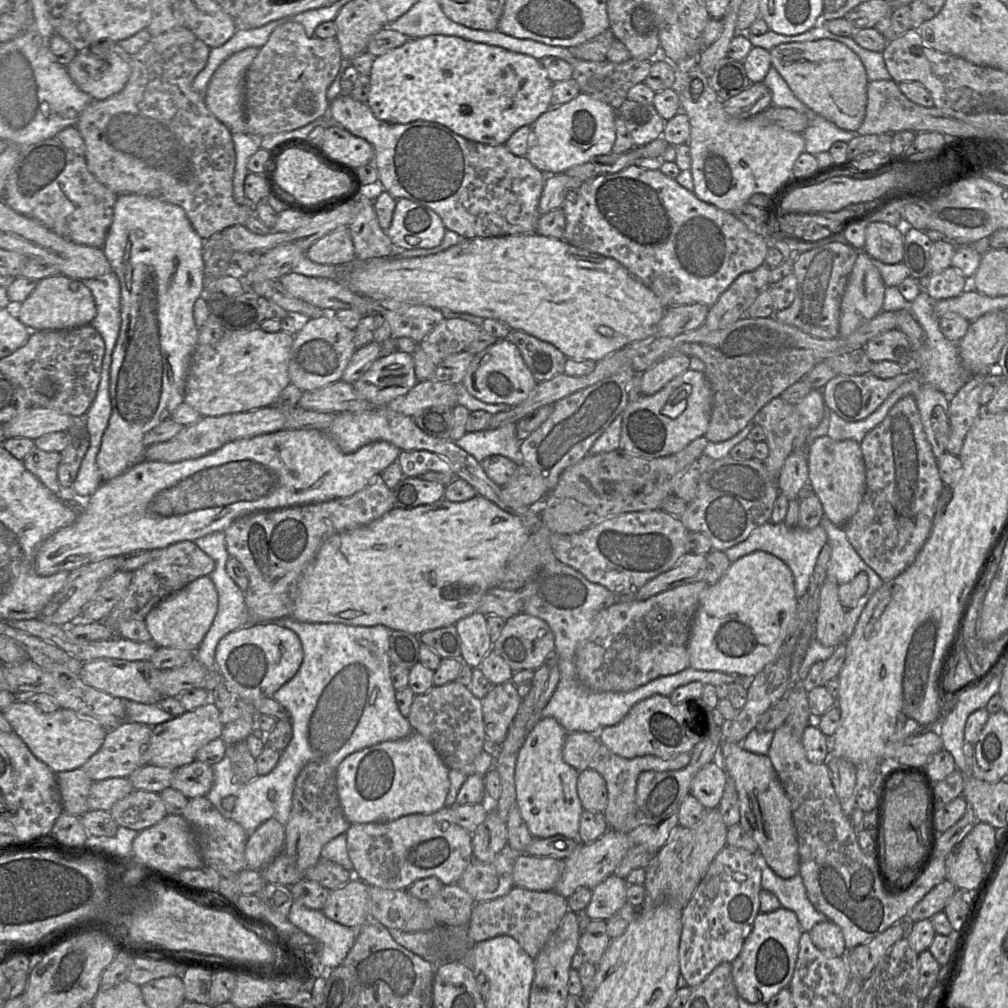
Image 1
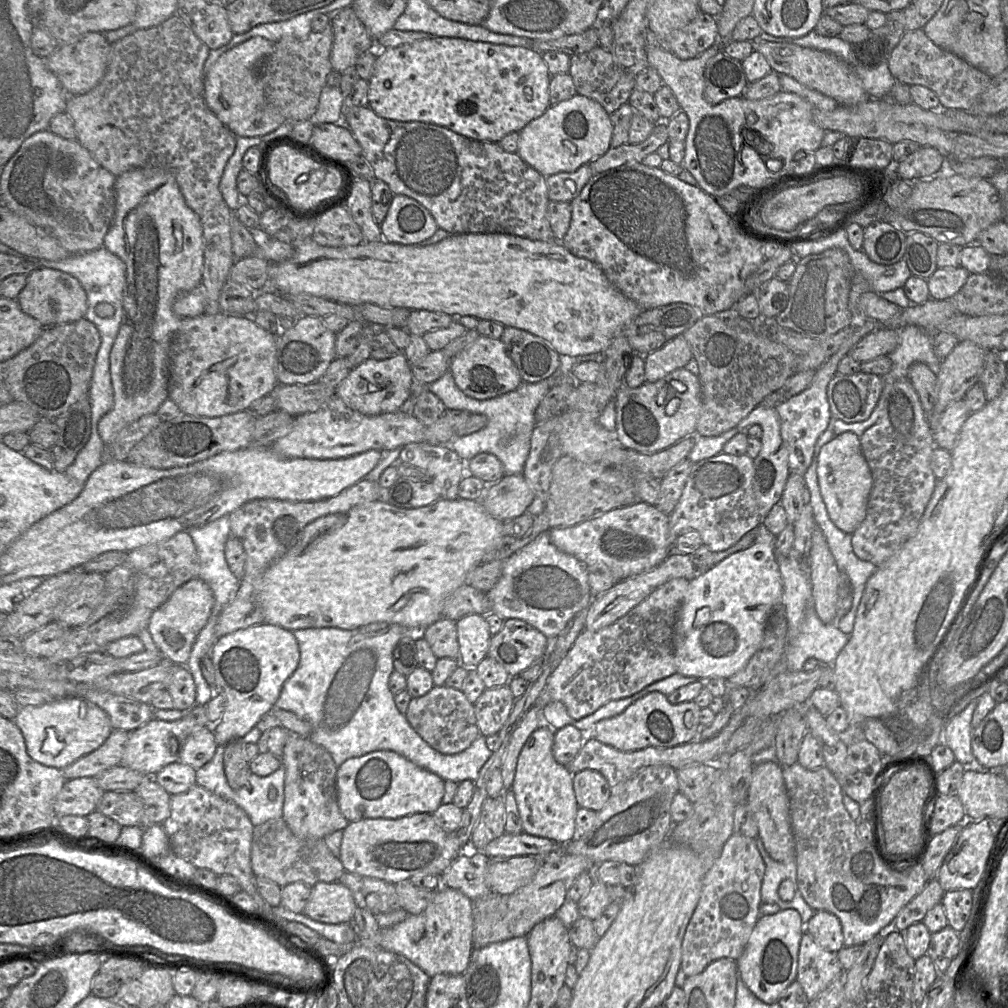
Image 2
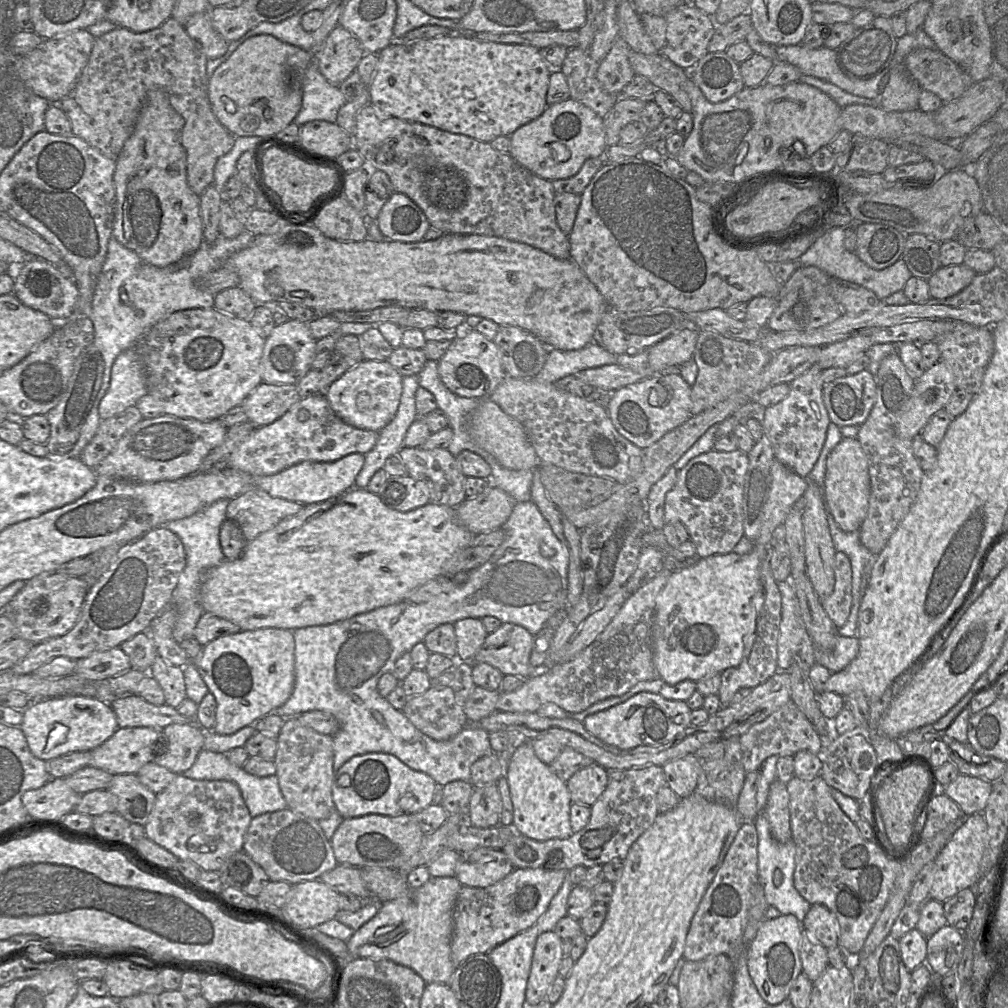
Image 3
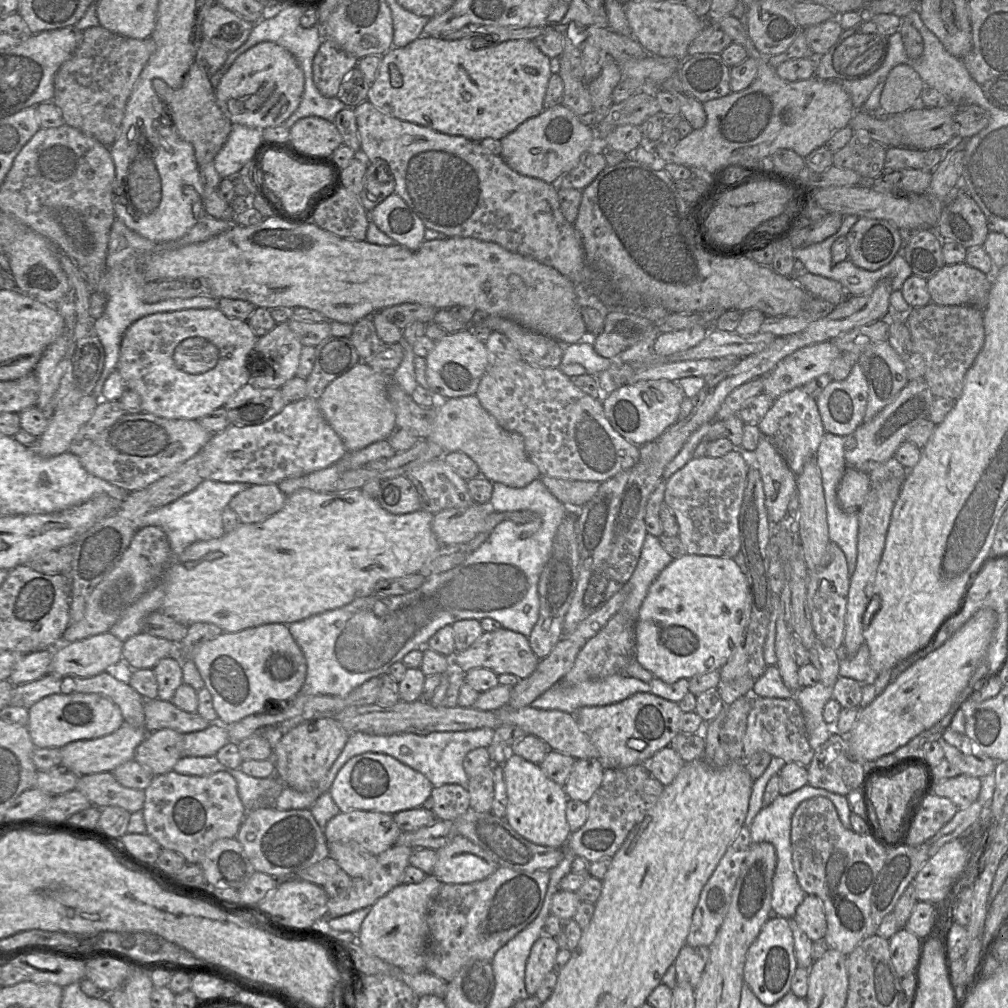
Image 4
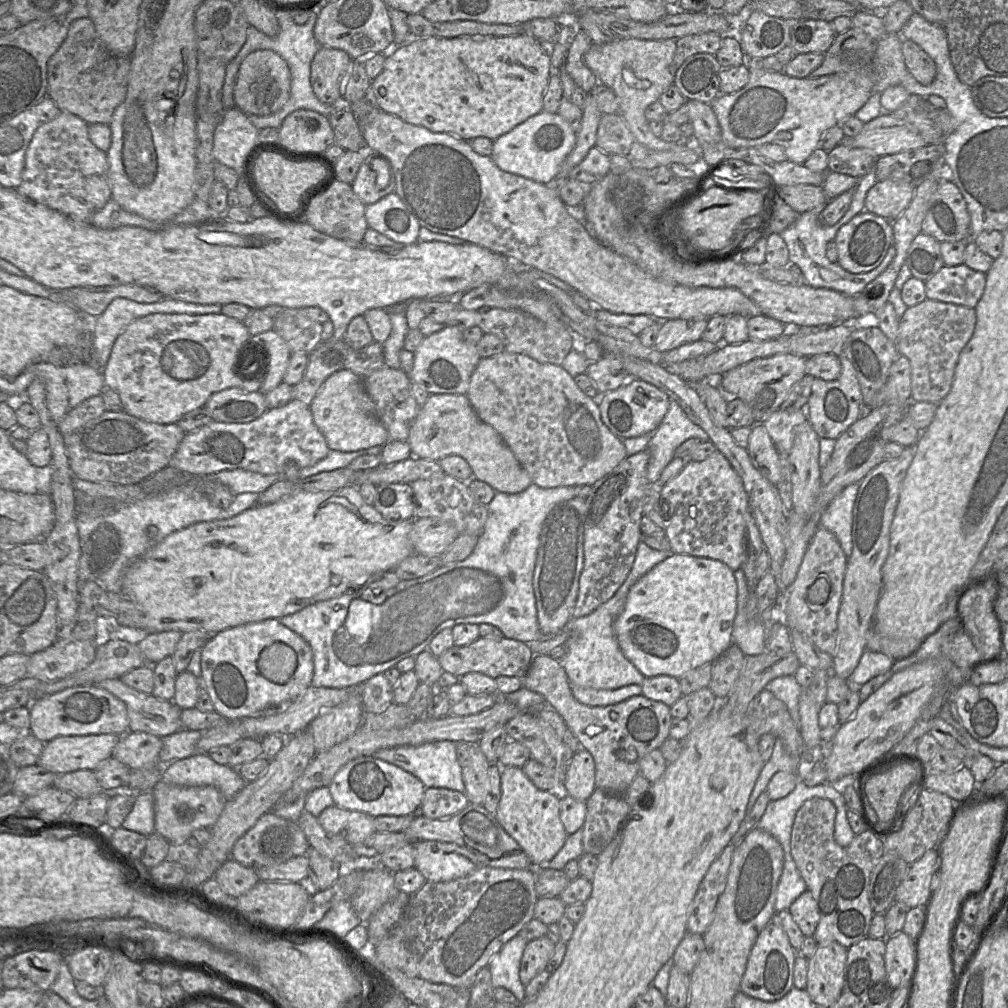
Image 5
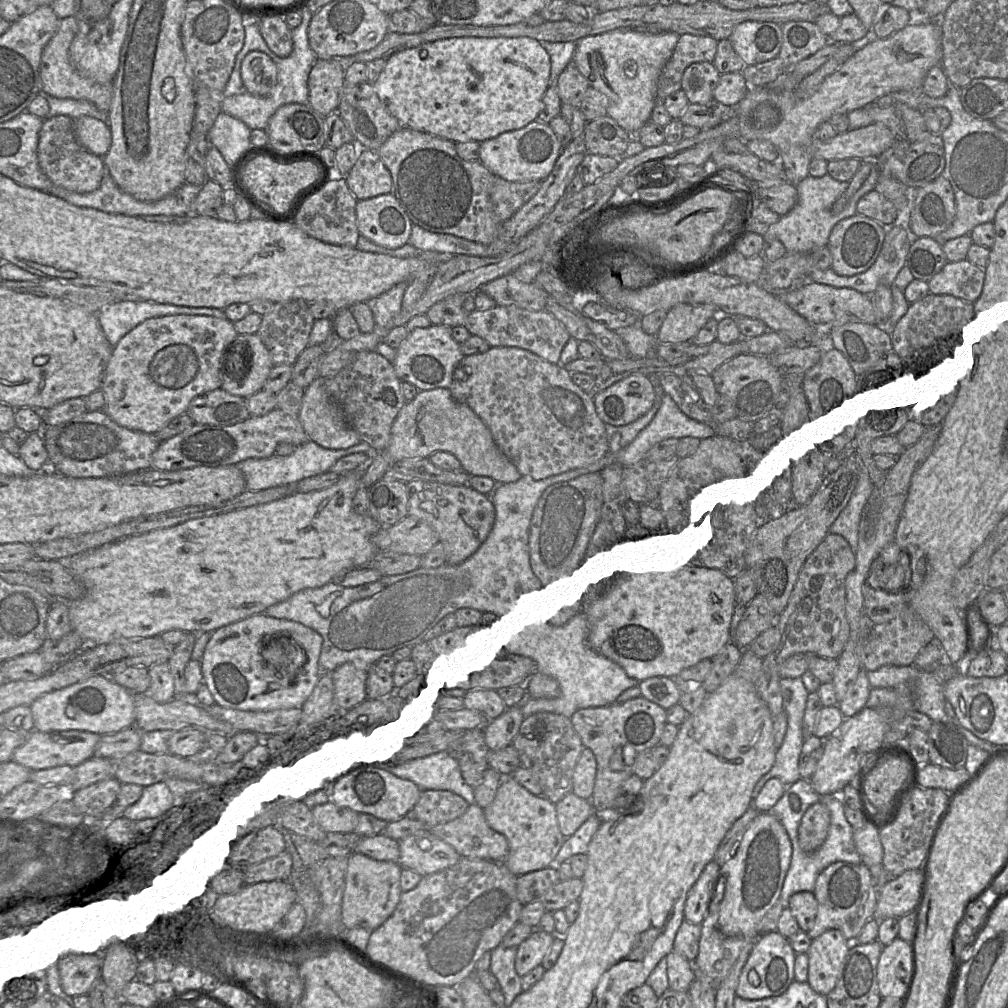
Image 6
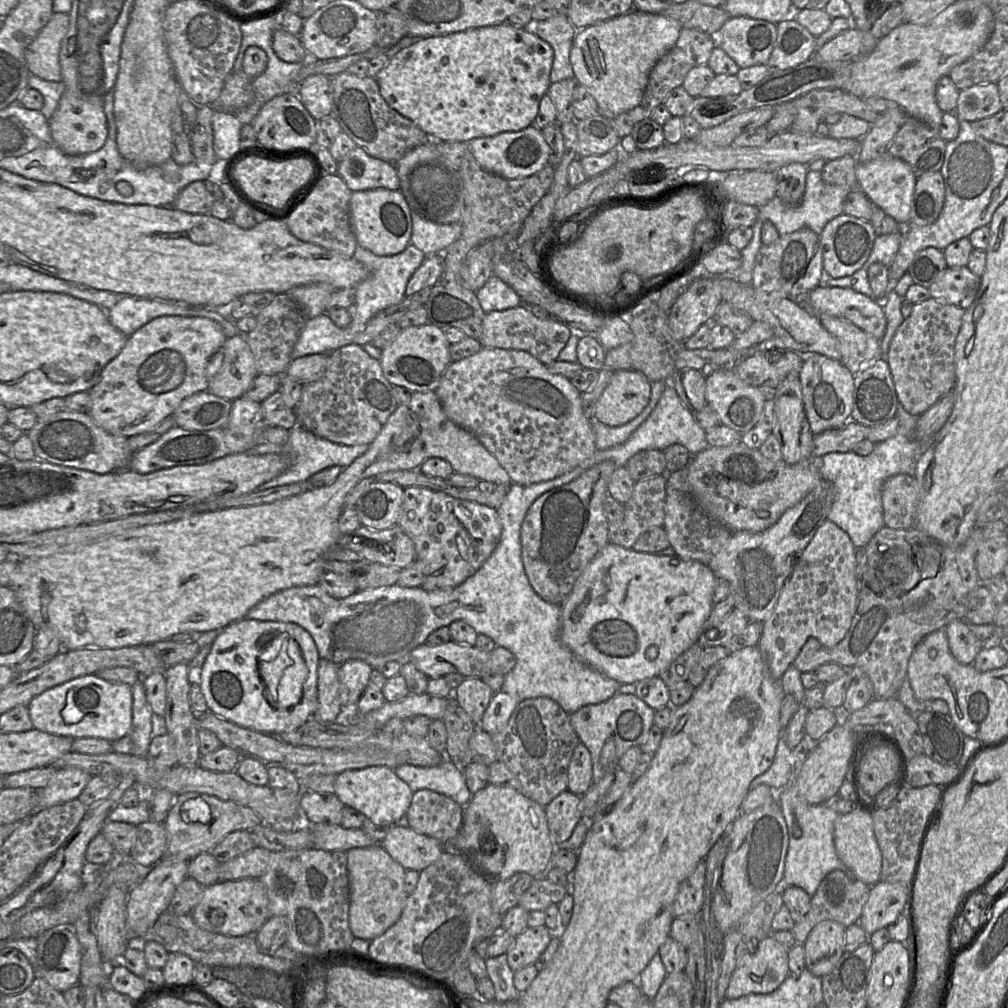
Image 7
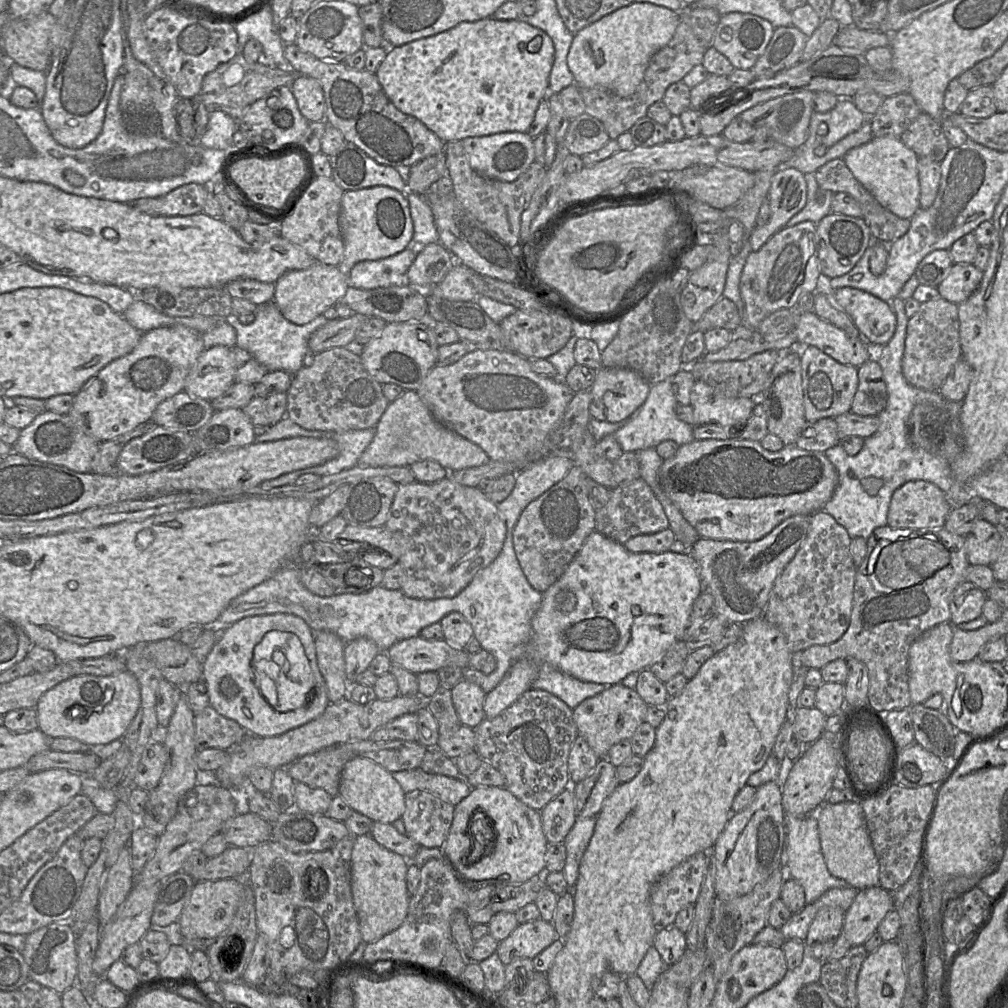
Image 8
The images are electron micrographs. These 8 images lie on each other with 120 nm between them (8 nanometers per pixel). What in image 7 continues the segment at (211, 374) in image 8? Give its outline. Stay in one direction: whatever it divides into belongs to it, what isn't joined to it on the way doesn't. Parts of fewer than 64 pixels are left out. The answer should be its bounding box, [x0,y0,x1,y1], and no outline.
[207,333,258,401]

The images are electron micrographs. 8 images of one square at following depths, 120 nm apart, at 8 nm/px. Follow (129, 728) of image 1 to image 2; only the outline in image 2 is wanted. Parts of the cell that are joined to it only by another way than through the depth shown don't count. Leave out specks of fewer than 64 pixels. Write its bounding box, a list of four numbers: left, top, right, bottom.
[62,730,129,781]

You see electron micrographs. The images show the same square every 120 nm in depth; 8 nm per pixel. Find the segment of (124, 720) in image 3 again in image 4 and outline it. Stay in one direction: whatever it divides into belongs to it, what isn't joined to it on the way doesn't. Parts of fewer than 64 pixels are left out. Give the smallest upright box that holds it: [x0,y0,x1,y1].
[144,699,211,734]

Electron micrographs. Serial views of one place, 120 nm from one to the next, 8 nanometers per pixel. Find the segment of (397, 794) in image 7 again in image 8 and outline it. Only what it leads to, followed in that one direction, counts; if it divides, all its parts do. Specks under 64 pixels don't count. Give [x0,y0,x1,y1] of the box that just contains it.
[338,757,406,824]

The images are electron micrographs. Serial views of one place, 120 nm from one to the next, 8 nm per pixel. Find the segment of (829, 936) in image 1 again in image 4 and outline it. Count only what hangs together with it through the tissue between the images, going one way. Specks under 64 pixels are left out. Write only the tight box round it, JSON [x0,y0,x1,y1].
[793,894,827,942]

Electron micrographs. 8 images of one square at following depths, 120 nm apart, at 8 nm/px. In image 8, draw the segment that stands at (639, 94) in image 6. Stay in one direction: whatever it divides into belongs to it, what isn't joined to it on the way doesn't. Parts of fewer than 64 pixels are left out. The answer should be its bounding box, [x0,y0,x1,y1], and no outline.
[567,2,681,97]

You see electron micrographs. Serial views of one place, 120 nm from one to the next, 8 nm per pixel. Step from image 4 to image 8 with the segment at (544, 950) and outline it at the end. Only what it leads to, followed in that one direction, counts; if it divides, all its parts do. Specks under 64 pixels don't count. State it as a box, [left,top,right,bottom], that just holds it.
[496,918,557,965]

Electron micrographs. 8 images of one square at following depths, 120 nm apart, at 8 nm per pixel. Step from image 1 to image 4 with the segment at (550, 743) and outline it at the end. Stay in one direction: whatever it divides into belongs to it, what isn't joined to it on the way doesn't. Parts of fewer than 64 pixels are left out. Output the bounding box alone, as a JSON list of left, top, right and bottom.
[503,753,571,848]

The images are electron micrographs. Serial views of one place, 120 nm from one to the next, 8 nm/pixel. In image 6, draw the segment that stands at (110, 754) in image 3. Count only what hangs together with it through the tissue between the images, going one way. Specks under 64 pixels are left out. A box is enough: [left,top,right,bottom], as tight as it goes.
[11,730,100,771]

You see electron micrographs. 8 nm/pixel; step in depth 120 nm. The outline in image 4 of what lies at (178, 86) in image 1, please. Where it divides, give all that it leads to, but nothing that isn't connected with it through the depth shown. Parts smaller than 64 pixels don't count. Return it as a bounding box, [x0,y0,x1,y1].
[52,25,232,166]

